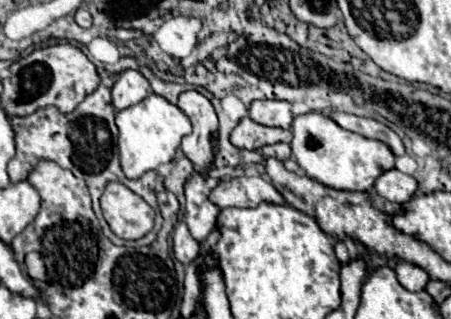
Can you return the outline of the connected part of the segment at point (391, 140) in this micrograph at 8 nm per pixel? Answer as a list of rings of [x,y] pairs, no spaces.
[[[332,111],[330,117],[348,131],[354,131],[368,139],[378,139],[378,141],[386,143],[396,157],[406,153],[402,139],[390,127],[386,127],[384,123],[380,123],[376,119],[366,119],[366,117],[358,117],[358,115],[350,115],[350,113],[340,113],[340,111]]]

